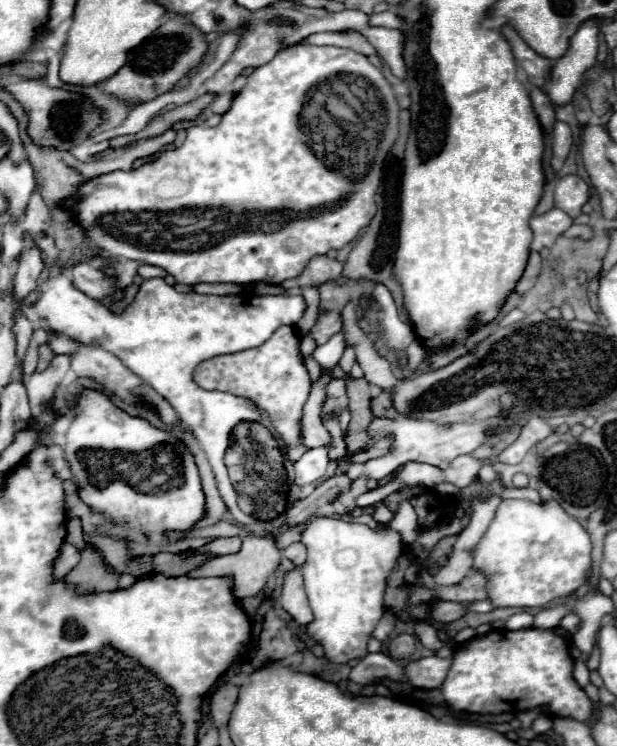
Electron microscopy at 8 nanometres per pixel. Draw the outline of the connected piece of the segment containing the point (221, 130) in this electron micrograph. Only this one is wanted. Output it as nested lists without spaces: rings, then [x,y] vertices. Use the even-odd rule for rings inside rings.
[[[293,45],[281,49],[273,61],[257,67],[249,77],[247,85],[235,95],[231,109],[221,117],[221,123],[213,129],[195,125],[187,131],[187,137],[181,147],[163,151],[153,163],[141,165],[139,169],[129,171],[113,171],[99,177],[93,177],[89,181],[83,181],[77,187],[77,195],[69,207],[65,207],[71,213],[71,219],[83,229],[85,239],[91,247],[99,249],[101,257],[107,259],[131,259],[141,261],[149,265],[157,265],[165,269],[169,275],[175,277],[181,285],[199,285],[199,283],[271,283],[279,285],[285,279],[297,277],[311,257],[325,255],[331,249],[341,249],[347,243],[351,243],[361,229],[369,225],[375,213],[375,193],[381,183],[383,175],[383,163],[397,139],[399,133],[399,105],[395,99],[395,93],[383,73],[373,67],[365,55],[355,53],[351,49],[339,49],[339,47],[313,47],[313,45]],[[333,99],[337,105],[349,105],[353,109],[351,119],[337,119],[331,115]]]

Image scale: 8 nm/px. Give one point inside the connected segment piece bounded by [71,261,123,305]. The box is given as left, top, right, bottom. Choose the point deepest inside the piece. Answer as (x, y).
(86, 276)

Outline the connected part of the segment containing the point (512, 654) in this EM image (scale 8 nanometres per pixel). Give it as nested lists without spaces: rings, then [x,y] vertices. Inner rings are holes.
[[[533,627],[521,631],[493,629],[487,635],[473,637],[465,645],[459,645],[443,687],[415,691],[415,697],[469,713],[515,713],[539,705],[547,705],[551,715],[565,713],[565,717],[577,717],[577,721],[587,721],[593,713],[593,703],[573,679],[569,641]]]

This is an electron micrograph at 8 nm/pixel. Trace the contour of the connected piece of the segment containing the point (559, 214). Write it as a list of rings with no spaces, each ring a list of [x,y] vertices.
[[[551,209],[549,213],[545,213],[541,217],[531,217],[531,221],[529,221],[529,227],[533,231],[531,251],[541,251],[545,247],[551,247],[555,241],[553,237],[557,237],[565,229],[569,229],[571,223],[573,223],[573,219],[559,209]]]

